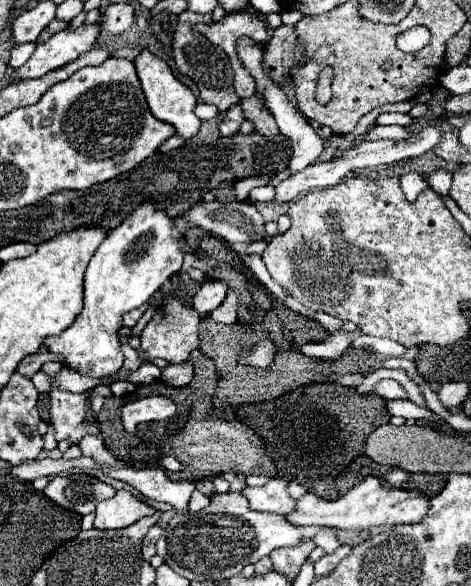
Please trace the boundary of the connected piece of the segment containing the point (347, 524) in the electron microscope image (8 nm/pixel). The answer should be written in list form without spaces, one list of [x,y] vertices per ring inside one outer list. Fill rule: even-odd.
[[[369,476],[361,484],[353,486],[345,496],[337,500],[323,500],[315,494],[305,494],[297,500],[295,510],[287,514],[291,524],[323,524],[345,530],[363,530],[371,526],[397,526],[397,524],[419,524],[429,510],[429,500],[419,492],[407,492],[399,488],[389,488],[383,480]]]

